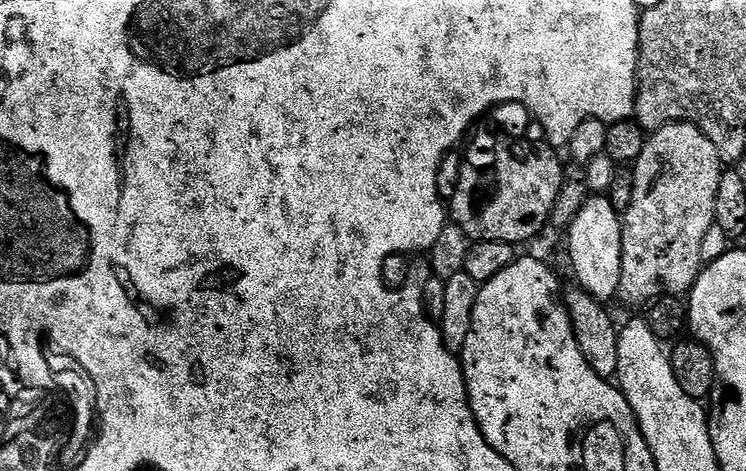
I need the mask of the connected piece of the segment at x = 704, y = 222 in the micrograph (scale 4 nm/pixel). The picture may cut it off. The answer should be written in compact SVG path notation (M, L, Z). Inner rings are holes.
M667 124L645 139L642 154L638 154L631 174L634 178L634 198L622 213L624 229L619 303L647 306L660 296L683 297L692 291L701 274L704 264L702 242L716 223L714 201L718 199L718 182L722 175L718 150L696 124Z

